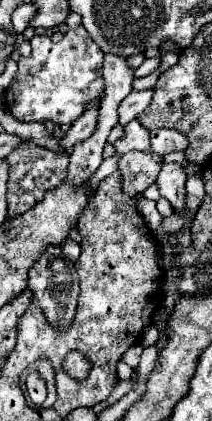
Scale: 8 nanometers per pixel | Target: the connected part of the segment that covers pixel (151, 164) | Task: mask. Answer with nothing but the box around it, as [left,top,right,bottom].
[119,152,163,194]

